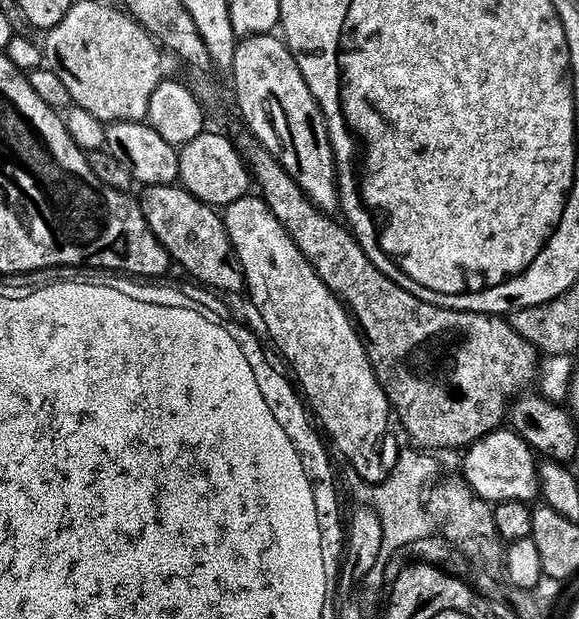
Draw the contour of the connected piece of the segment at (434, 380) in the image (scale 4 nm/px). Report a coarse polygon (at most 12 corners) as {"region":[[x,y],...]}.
{"region":[[247,152],[422,450],[499,431],[540,376],[501,316],[425,304]]}

